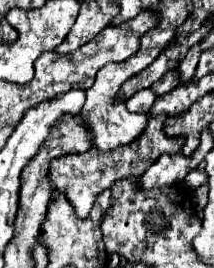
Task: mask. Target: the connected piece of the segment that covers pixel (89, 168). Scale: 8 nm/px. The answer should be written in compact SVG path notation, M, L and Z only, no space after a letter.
M159 115L159 117L149 117L147 129L131 143L125 147L117 147L113 151L101 153L95 147L91 147L85 153L69 153L63 157L57 157L55 161L51 161L51 181L53 185L63 191L67 195L67 199L71 201L71 205L75 205L77 215L79 217L87 217L95 197L103 191L109 189L117 179L125 179L125 177L141 177L147 167L163 153L179 153L183 147L183 137L167 137L163 133L163 121L167 115Z

